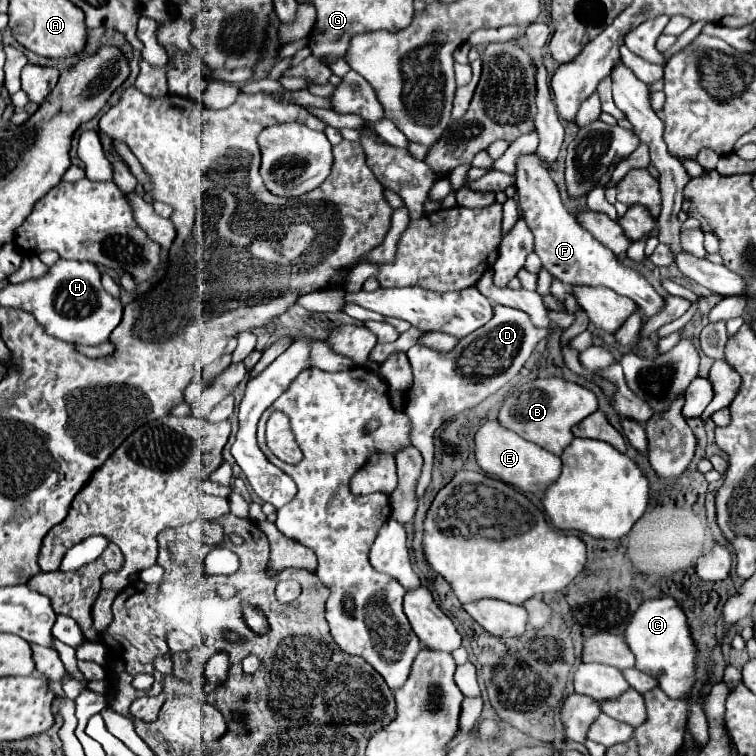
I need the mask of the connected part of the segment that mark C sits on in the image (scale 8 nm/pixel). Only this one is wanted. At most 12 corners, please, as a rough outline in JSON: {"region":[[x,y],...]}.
{"region":[[673,598],[643,600],[623,636],[635,668],[689,698],[695,646]]}

